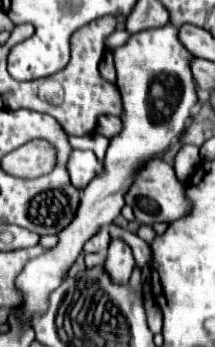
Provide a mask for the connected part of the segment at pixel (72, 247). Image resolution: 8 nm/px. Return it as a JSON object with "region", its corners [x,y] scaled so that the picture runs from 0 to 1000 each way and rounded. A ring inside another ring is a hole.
{"region":[[[800,72],[605,101],[567,135],[530,141],[549,210],[540,245],[558,251],[577,291],[577,372],[558,389],[512,401],[512,424],[484,452],[484,499],[419,522],[419,533],[381,550],[363,614],[344,620],[344,637],[270,671],[270,700],[130,752],[93,781],[74,804],[74,833],[102,850],[102,873],[74,890],[74,919],[93,937],[149,942],[149,919],[214,902],[233,844],[288,821],[326,769],[381,729],[391,700],[456,671],[465,654],[493,654],[558,620],[558,602],[577,597],[577,556],[605,539],[633,487],[651,487],[716,447],[753,441],[865,372],[893,314],[921,297],[912,239],[884,210],[884,164],[893,159],[828,118],[828,84]]]}

